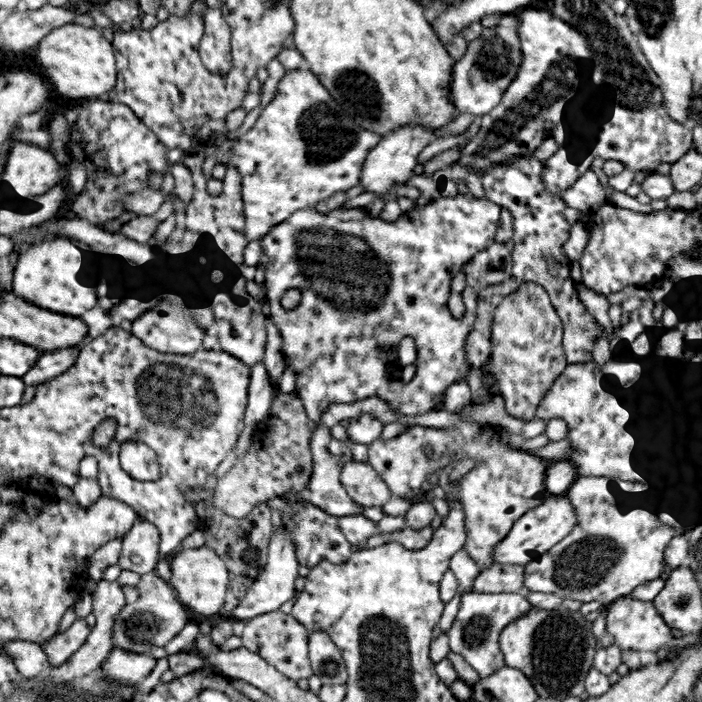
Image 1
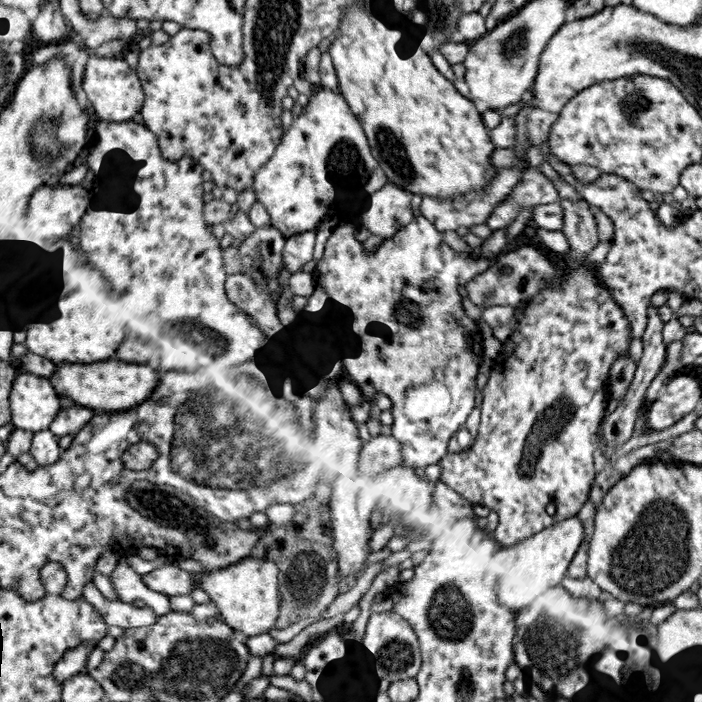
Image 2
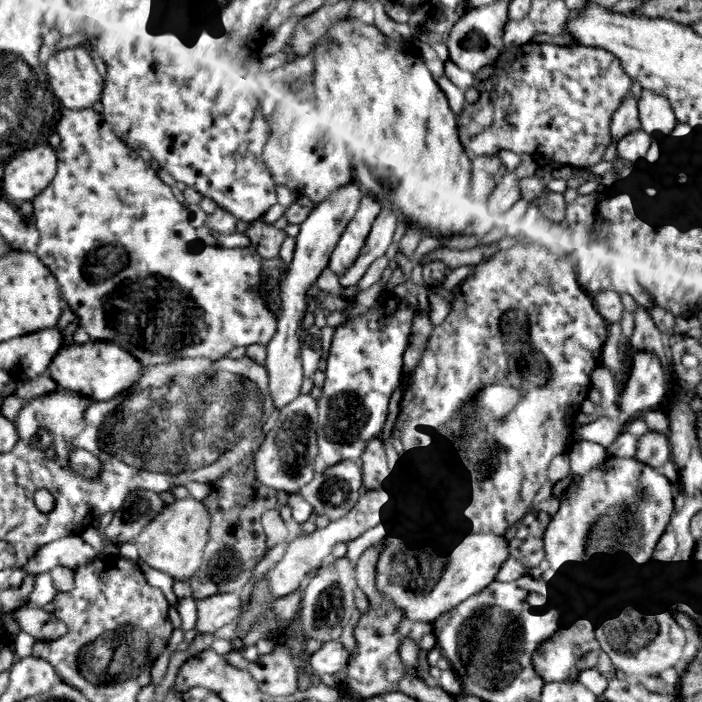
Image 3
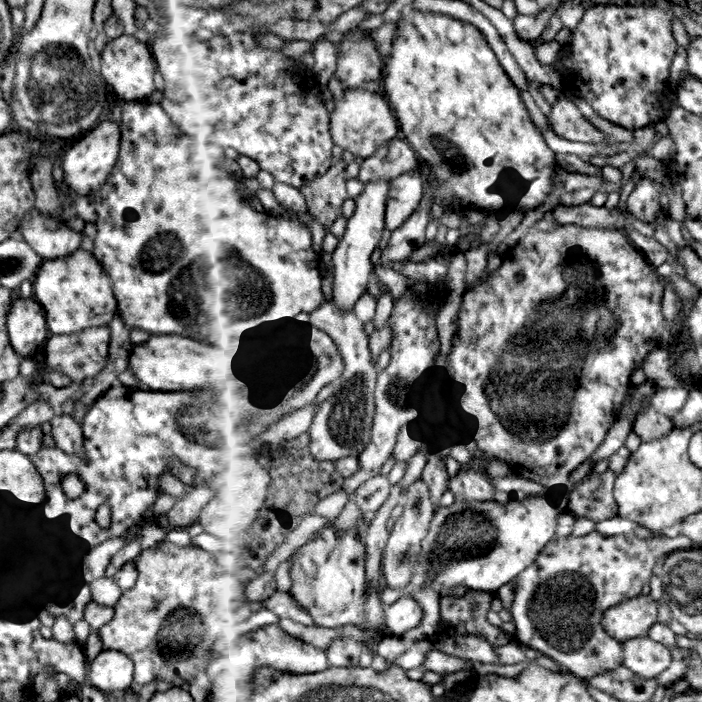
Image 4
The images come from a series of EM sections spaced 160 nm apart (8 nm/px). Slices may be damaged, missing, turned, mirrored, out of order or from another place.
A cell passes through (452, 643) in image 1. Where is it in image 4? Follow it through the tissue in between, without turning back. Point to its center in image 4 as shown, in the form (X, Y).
(558, 603)

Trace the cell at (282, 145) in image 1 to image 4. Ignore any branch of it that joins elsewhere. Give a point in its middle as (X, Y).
(361, 120)

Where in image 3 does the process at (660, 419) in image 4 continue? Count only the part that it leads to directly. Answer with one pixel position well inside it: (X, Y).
(583, 457)

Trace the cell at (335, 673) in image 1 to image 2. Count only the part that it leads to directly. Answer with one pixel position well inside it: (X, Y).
(390, 648)

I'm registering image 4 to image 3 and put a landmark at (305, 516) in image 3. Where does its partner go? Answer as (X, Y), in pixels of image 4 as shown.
(366, 479)

